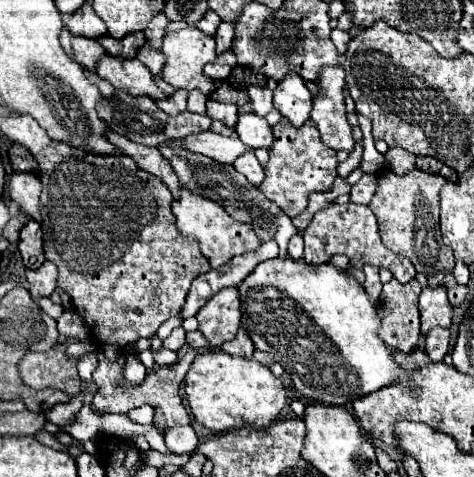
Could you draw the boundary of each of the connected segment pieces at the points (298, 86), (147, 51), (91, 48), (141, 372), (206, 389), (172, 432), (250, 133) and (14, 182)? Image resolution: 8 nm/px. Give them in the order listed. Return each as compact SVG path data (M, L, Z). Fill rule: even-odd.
M287 75L287 79L279 81L273 97L275 109L289 119L295 127L301 127L313 109L313 97L307 91L307 85L299 75Z
M145 45L143 51L139 51L137 59L151 71L153 77L157 77L161 73L161 69L163 69L163 53L151 49L149 45Z
M63 27L61 31L61 45L65 49L65 53L79 63L83 69L95 73L97 71L97 61L105 55L103 47L99 41L93 39L75 39L75 35L71 35L67 31L67 27Z
M127 355L127 361L125 361L125 379L129 383L141 383L145 379L145 373L147 373L147 369L143 367L143 363L137 357Z
M225 351L197 355L185 375L185 391L195 421L211 433L227 433L245 425L257 429L269 427L285 407L287 399L281 379L273 377L269 367L255 359L231 357Z
M191 425L173 427L165 431L165 445L173 455L189 455L197 447L197 435Z
M255 113L239 115L239 121L235 125L235 131L239 139L253 147L253 149L269 149L273 145L273 133L271 127L267 127L267 121Z
M15 173L9 181L9 197L15 203L19 203L19 207L25 213L29 213L29 217L35 221L41 221L39 193L41 193L41 181L35 173Z

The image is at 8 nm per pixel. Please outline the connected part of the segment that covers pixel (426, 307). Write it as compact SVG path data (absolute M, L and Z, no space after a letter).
M427 287L419 295L421 333L427 335L433 327L449 327L453 307L447 299L445 287Z

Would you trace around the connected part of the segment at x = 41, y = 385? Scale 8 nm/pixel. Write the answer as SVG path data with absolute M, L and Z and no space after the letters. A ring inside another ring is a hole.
M59 343L47 353L27 353L19 363L19 373L25 385L33 389L61 389L71 397L79 395L77 359L65 357L65 345Z

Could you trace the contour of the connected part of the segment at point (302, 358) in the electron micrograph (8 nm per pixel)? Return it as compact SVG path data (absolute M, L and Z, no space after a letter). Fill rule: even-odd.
M267 259L259 263L245 281L241 281L239 293L243 313L241 327L251 333L251 341L259 351L271 353L273 359L291 375L295 389L303 397L323 405L347 407L355 399L395 383L407 385L413 391L413 381L407 377L407 371L395 363L391 347L387 347L379 337L381 319L375 303L353 277L337 271L331 263L309 267L303 259Z

